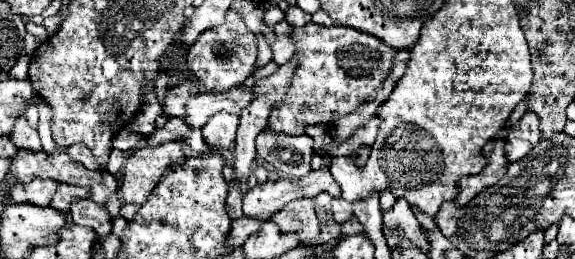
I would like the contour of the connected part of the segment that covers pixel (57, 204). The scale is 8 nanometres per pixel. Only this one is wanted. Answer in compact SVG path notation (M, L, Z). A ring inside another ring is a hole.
M60 183L60 189L56 191L54 199L52 199L52 207L66 213L68 217L68 225L72 225L72 219L70 219L70 205L80 201L80 199L90 199L90 191L84 189L84 187L72 187L72 185L66 185L66 183Z

